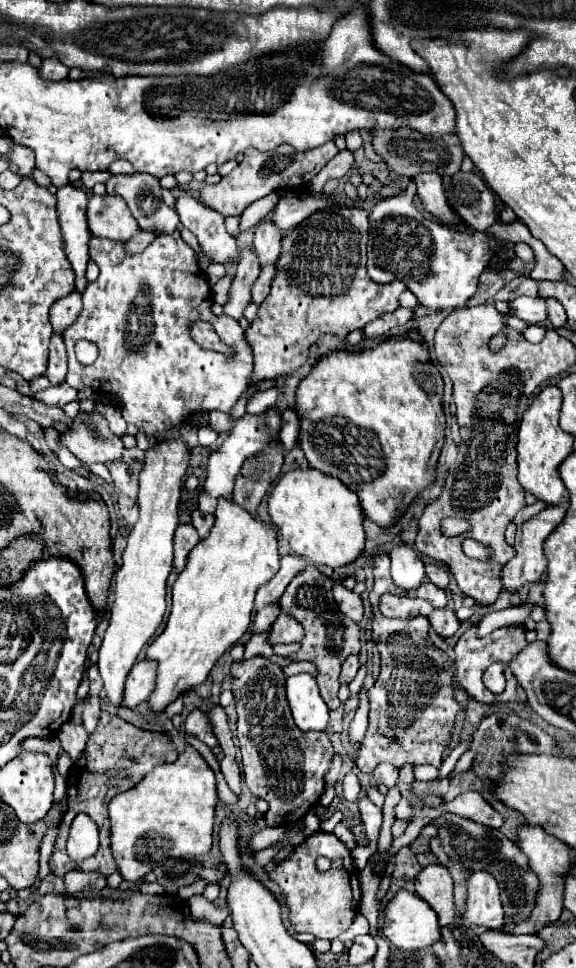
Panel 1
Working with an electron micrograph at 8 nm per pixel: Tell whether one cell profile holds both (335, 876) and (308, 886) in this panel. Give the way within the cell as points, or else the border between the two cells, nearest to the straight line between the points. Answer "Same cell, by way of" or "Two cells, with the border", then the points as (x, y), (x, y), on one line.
Same cell, by way of (322, 882)

